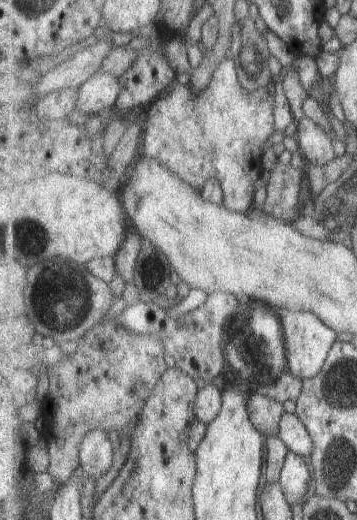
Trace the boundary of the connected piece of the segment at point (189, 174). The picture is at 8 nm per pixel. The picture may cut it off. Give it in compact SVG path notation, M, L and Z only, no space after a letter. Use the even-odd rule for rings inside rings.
M231 56L221 64L211 86L205 92L195 92L195 88L191 88L189 84L177 83L169 94L149 108L143 155L167 164L171 170L179 172L185 180L201 190L211 178L218 179L224 189L226 206L236 212L255 212L257 180L261 179L267 169L265 162L268 156L265 155L265 148L269 138L277 132L275 92L269 92L269 88L261 88L255 92L245 88L238 74L237 62Z

